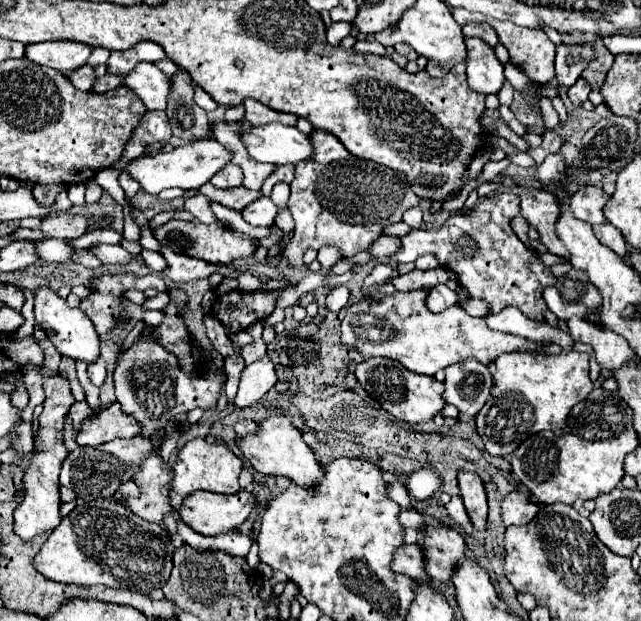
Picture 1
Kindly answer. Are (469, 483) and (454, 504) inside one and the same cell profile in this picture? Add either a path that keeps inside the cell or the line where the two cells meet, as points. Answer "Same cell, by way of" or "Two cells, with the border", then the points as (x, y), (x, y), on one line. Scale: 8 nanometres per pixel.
Two cells, with the border (460, 495), (460, 498), (463, 500), (464, 506), (466, 507), (468, 516), (470, 517), (472, 524), (474, 525), (476, 533)

